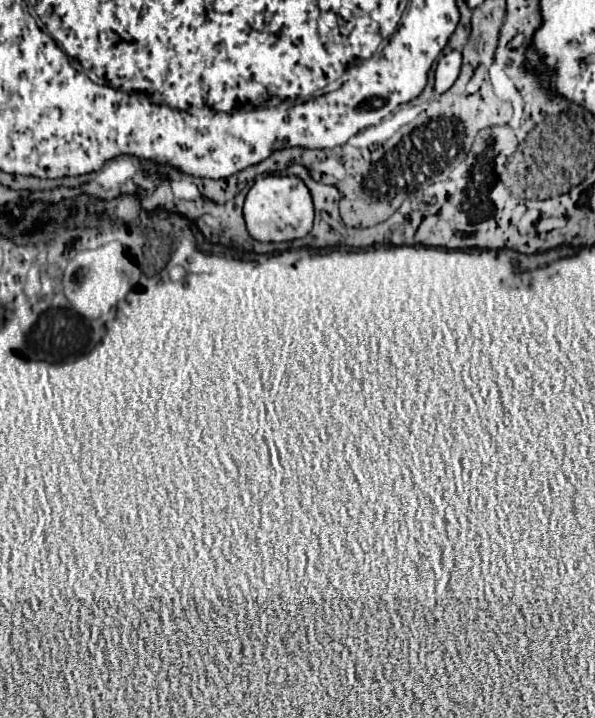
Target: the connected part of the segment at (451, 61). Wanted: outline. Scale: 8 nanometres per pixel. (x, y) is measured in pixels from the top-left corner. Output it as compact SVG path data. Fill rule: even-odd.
M450 51L440 57L438 67L436 67L436 85L434 85L436 93L448 91L456 83L458 75L460 75L460 67L462 67L460 51Z

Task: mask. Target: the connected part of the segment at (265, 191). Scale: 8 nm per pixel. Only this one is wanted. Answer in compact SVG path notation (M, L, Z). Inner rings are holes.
M266 175L254 181L244 201L244 219L248 233L258 241L294 241L310 233L314 207L308 187L298 177L288 175Z

